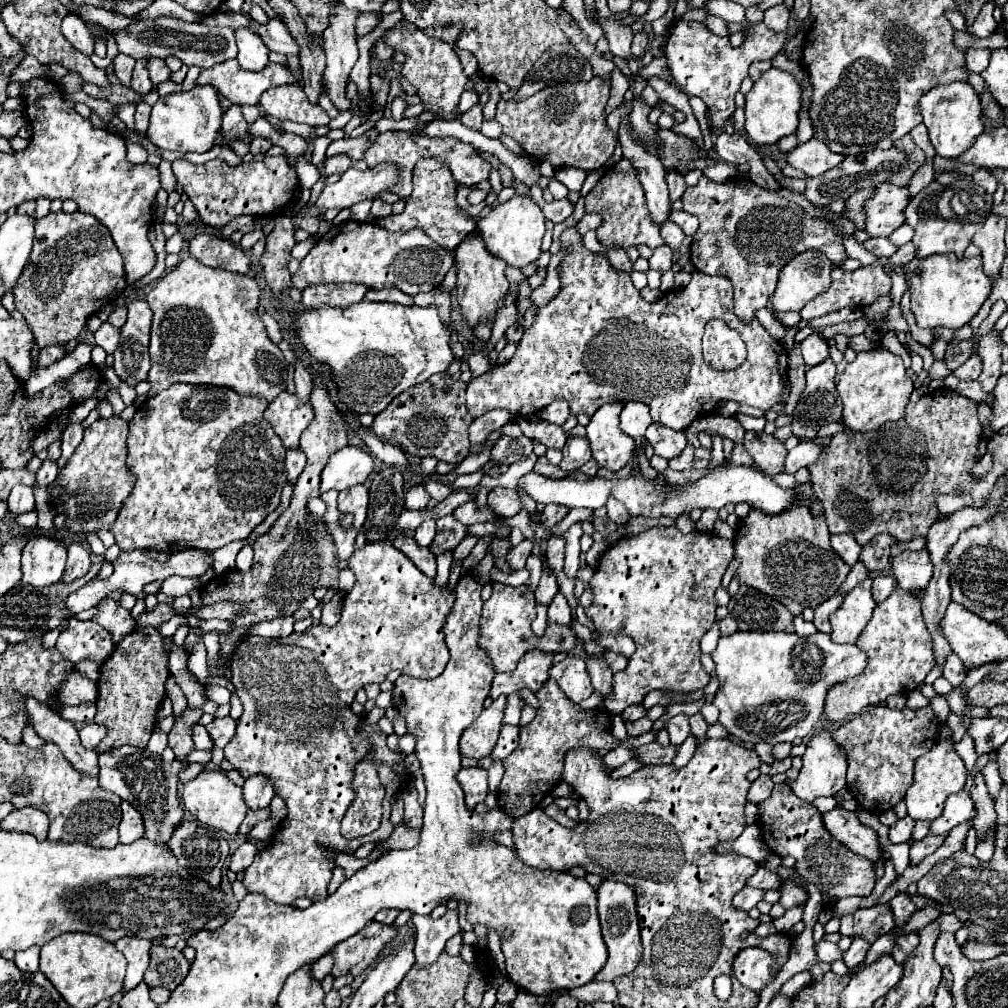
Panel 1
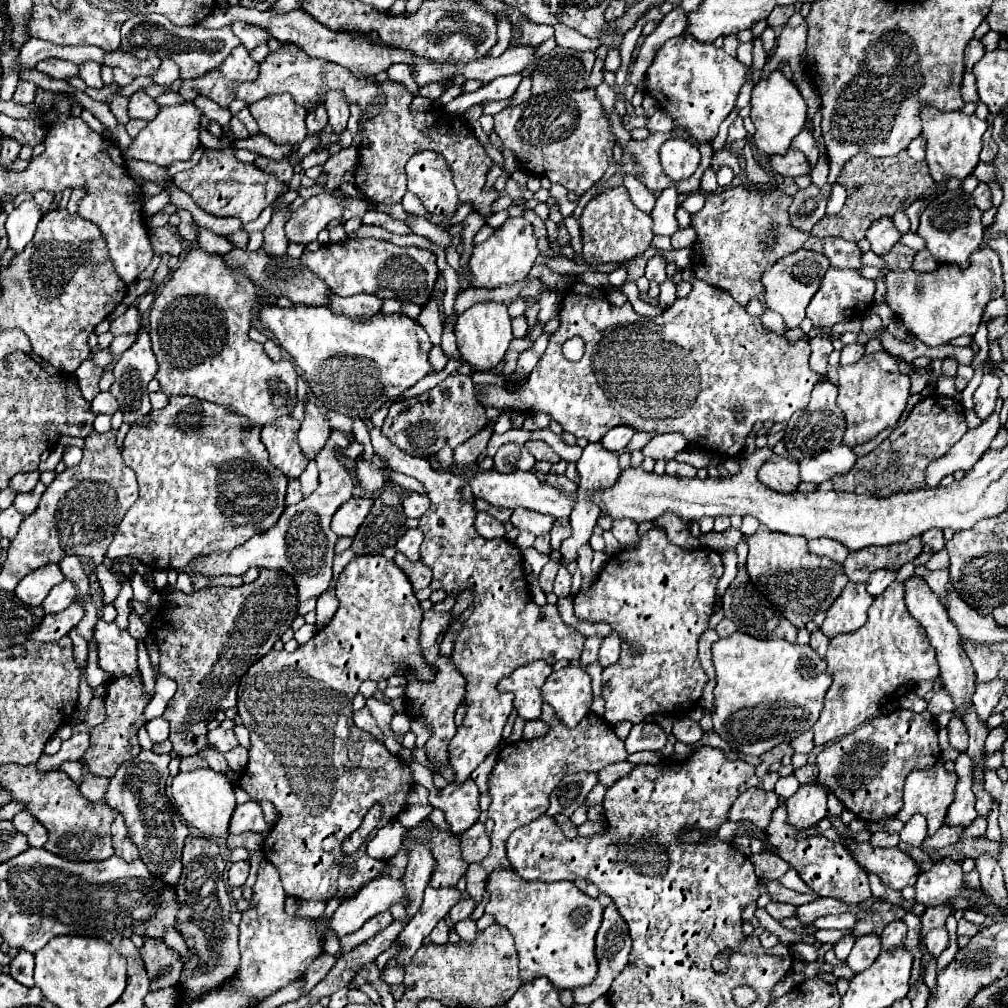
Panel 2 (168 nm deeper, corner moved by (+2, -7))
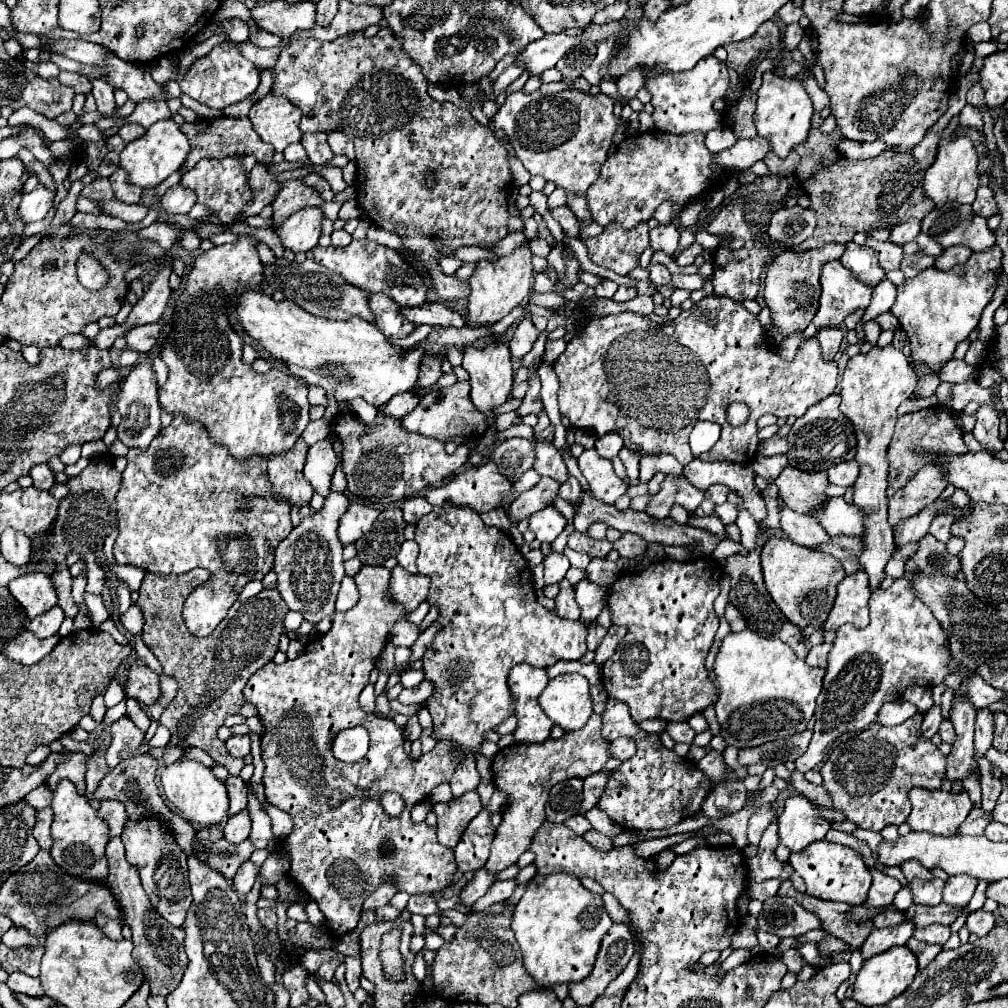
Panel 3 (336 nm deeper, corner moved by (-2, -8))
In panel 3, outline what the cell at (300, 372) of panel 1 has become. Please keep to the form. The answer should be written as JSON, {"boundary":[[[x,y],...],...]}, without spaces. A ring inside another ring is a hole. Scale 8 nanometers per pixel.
{"boundary":[[[324,439],[310,447],[306,467],[304,467],[304,477],[308,479],[312,489],[324,499],[328,497],[336,465],[338,465],[338,455],[332,447],[332,441]]]}

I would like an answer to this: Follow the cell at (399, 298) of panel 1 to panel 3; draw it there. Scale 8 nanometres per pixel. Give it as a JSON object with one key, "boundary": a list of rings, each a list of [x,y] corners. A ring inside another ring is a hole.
{"boundary":[[[424,303],[420,307],[404,307],[404,317],[416,325],[426,323],[432,327],[464,327],[464,317],[442,303]]]}

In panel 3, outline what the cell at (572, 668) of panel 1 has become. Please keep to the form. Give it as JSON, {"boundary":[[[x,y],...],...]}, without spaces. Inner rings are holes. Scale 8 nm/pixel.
{"boundary":[[[578,673],[550,679],[546,689],[540,693],[538,703],[542,711],[564,731],[580,729],[592,715],[588,681]]]}

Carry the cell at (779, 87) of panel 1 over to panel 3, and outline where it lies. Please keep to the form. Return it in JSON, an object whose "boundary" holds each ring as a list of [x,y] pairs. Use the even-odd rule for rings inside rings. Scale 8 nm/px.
{"boundary":[[[764,73],[762,85],[758,89],[754,123],[758,135],[762,135],[772,143],[772,151],[778,157],[788,155],[796,145],[806,141],[810,131],[810,119],[812,119],[812,101],[804,89],[804,83],[800,79],[784,79],[774,73]]]}

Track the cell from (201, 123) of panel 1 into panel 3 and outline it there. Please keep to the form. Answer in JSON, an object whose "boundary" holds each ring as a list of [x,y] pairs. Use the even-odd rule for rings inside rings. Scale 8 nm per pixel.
{"boundary":[[[172,119],[158,121],[152,125],[144,137],[128,143],[124,151],[120,153],[120,167],[128,173],[128,183],[138,185],[142,189],[152,189],[158,187],[166,177],[178,171],[178,167],[184,163],[186,155],[190,151],[190,143],[186,135],[180,131],[180,127]]]}

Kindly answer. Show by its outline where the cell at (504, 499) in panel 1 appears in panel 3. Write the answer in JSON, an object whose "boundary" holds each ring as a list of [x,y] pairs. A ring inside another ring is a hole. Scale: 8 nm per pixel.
{"boundary":[[[546,507],[530,517],[530,529],[536,533],[538,541],[552,543],[566,527],[566,517],[556,507]]]}

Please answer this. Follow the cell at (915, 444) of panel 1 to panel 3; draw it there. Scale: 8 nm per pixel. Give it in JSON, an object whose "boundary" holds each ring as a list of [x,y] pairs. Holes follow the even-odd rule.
{"boundary":[[[928,407],[918,413],[910,413],[898,419],[896,423],[896,433],[892,437],[892,443],[888,447],[888,461],[890,461],[890,475],[888,475],[888,495],[898,491],[916,475],[920,467],[924,467],[924,459],[920,459],[914,449],[916,447],[926,447],[926,449],[936,449],[936,451],[948,451],[948,453],[968,453],[968,447],[962,441],[962,433],[956,427],[956,421],[950,411],[942,407]]]}

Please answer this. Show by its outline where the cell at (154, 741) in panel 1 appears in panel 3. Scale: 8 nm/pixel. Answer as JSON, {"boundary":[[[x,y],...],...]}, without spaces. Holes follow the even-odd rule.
{"boundary":[[[130,698],[126,701],[126,715],[133,721],[139,729],[148,729],[150,725],[150,717],[142,711],[142,707],[138,705],[136,699]]]}

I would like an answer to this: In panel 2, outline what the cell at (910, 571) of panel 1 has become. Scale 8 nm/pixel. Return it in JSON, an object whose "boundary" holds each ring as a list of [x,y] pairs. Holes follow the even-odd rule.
{"boundary":[[[914,574],[908,580],[904,580],[904,588],[906,588],[906,608],[926,628],[930,644],[934,646],[936,656],[938,656],[940,680],[948,688],[952,700],[954,700],[954,714],[958,714],[958,712],[962,712],[964,704],[968,704],[972,700],[972,694],[974,694],[974,688],[976,688],[970,660],[968,660],[964,648],[960,646],[960,634],[958,634],[956,626],[952,626],[952,620],[948,618],[946,608],[940,604],[938,596],[928,588],[924,578]]]}

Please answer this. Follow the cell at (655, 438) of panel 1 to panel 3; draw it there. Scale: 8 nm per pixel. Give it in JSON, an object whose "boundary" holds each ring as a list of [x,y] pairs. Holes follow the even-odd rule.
{"boundary":[[[622,447],[618,457],[622,459],[624,467],[626,467],[626,475],[628,479],[636,479],[638,477],[638,467],[640,467],[640,453],[638,451],[632,451],[628,447]]]}

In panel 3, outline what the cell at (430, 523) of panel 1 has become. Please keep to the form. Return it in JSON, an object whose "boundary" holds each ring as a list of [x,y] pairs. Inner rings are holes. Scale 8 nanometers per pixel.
{"boundary":[[[404,541],[400,547],[400,553],[396,555],[398,565],[404,567],[410,575],[416,573],[416,557],[418,557],[418,545],[414,541]]]}

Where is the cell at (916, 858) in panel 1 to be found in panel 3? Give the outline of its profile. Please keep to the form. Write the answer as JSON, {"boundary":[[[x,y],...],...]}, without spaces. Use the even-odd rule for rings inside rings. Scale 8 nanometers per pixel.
{"boundary":[[[974,807],[966,821],[960,827],[960,835],[984,835],[986,825],[992,821],[992,813],[984,811],[982,807]]]}

